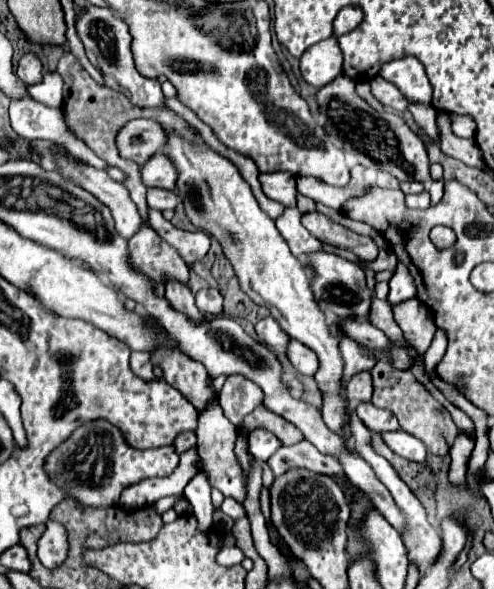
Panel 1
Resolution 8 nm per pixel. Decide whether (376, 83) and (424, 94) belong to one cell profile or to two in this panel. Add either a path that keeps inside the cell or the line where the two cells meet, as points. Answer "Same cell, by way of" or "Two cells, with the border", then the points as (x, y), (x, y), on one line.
Two cells, with the border (379, 74), (381, 74), (387, 81), (393, 83), (393, 85), (396, 85), (397, 89), (401, 91), (401, 93), (405, 96), (405, 99), (410, 104)

